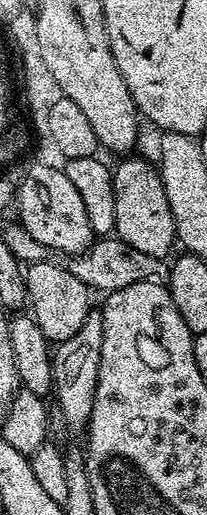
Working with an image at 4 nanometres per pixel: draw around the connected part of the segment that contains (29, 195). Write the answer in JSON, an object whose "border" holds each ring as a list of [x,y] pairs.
{"border":[[[40,162],[34,163],[25,172],[24,179],[19,179],[18,206],[19,204],[19,224],[39,243],[63,254],[82,254],[92,245],[94,235],[86,216],[86,208],[63,169],[56,167],[55,170]]]}

